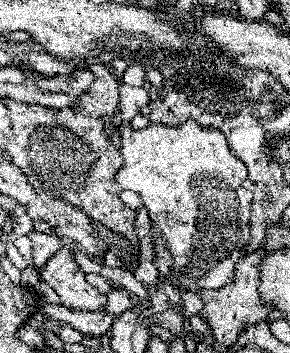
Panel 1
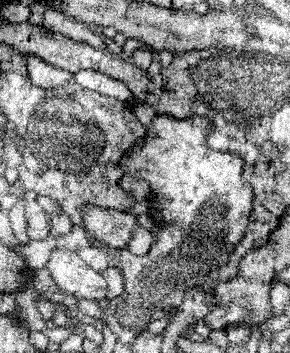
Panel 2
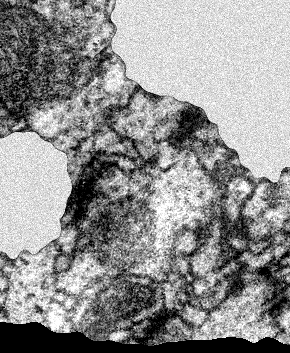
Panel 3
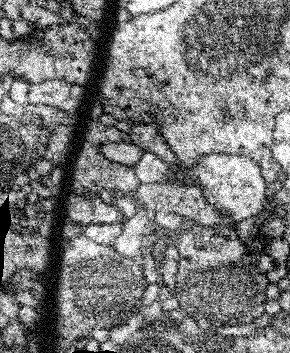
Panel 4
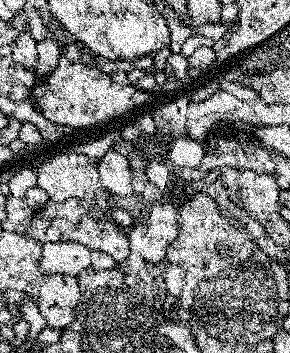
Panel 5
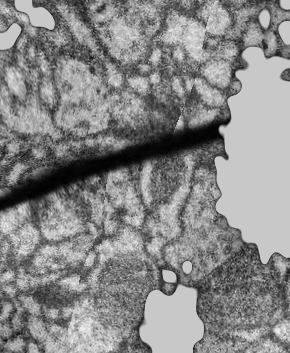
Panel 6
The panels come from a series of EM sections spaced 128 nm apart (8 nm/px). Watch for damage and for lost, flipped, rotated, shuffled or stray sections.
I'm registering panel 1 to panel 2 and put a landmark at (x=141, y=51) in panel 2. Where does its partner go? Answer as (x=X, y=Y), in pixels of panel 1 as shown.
(x=127, y=67)

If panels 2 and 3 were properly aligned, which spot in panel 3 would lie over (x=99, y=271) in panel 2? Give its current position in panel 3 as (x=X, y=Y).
(x=256, y=193)

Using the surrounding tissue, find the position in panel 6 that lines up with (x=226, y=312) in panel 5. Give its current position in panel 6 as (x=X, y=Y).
(x=226, y=309)

